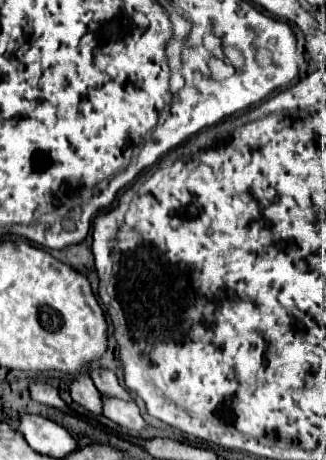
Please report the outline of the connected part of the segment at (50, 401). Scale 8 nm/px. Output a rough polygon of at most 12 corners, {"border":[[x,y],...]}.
{"border":[[51,385],[29,387],[31,399],[67,413],[65,401]]}

